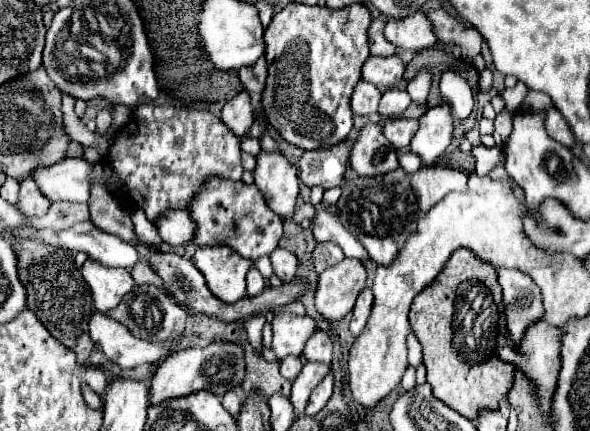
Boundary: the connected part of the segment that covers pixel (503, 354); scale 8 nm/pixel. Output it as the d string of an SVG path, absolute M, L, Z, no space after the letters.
M538 321L530 327L530 333L526 333L526 337L516 343L518 349L510 349L508 345L498 347L498 357L502 361L510 361L516 367L524 369L526 375L536 383L538 387L538 395L540 395L540 407L546 415L550 415L550 393L554 393L554 379L558 375L558 345L562 339L562 329L550 329L550 325L546 325L546 321Z

